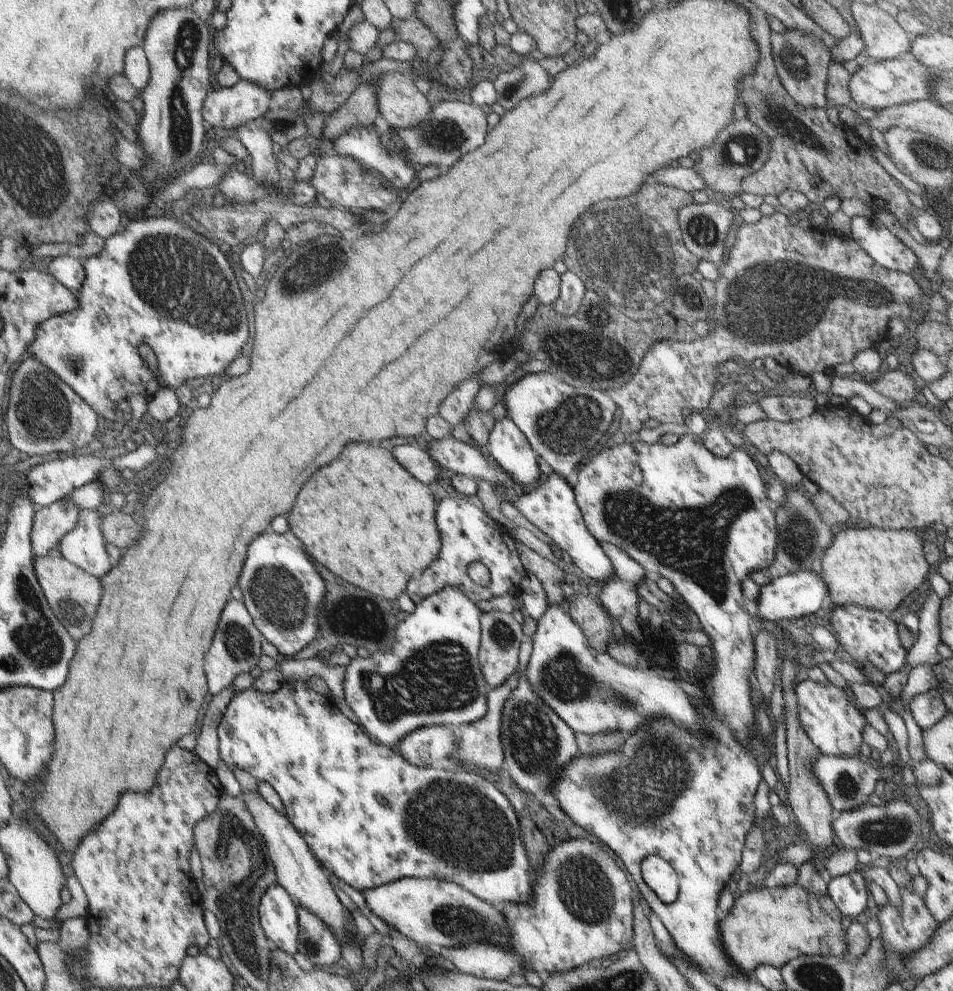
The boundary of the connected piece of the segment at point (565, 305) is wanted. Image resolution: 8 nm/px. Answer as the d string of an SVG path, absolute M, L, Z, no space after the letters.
M566 271L561 275L561 288L558 300L552 305L554 310L562 316L570 316L576 314L583 304L582 298L586 296L584 292L587 290L584 282L580 280L579 275L575 271Z

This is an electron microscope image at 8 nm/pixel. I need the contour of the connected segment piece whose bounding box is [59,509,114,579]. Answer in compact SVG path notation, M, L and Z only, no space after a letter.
M82 510L80 522L60 544L60 554L90 574L103 578L114 568L98 510Z

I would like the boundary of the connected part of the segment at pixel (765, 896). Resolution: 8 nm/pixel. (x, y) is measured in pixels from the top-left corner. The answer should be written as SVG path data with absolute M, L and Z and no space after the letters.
M794 883L790 886L767 884L743 892L734 899L734 906L728 914L721 914L721 933L728 954L739 964L740 970L754 975L760 965L782 968L788 961L799 956L842 956L844 934L840 926L840 910L830 895L816 895Z

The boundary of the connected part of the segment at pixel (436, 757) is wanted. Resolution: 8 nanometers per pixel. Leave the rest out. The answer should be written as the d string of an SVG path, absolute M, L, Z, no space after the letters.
M427 726L415 730L398 744L399 754L419 767L448 766L456 734L452 726Z

